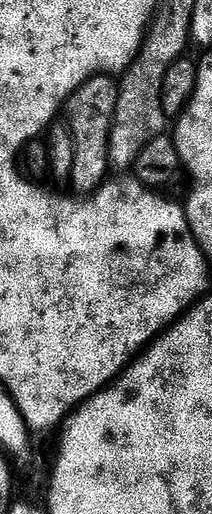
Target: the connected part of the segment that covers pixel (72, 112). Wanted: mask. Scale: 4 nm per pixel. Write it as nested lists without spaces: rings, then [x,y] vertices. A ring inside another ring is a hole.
[[[111,76],[92,77],[78,92],[72,94],[66,102],[66,129],[71,134],[74,163],[70,185],[80,192],[80,195],[91,195],[105,184],[108,164],[108,144],[114,111],[118,107],[119,84]]]

